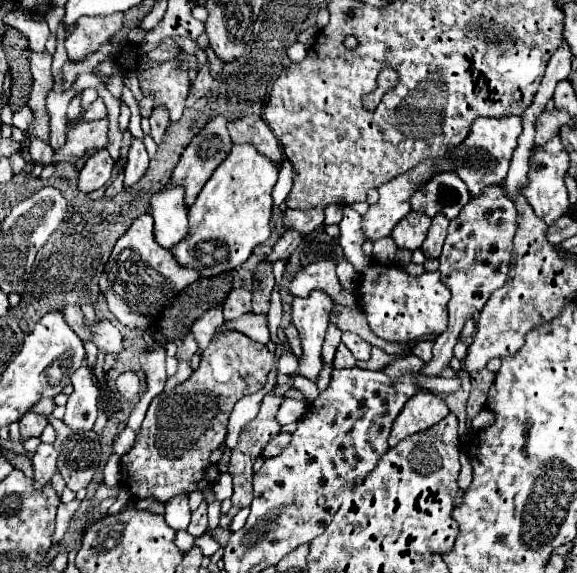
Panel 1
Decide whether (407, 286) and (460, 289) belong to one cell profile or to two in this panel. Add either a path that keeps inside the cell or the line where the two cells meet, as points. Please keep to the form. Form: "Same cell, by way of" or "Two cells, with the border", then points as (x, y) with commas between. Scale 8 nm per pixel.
Two cells, with the border (437, 337), (439, 337), (447, 329), (447, 304), (450, 300), (449, 287), (443, 284), (443, 281), (440, 277), (440, 272), (438, 271)

